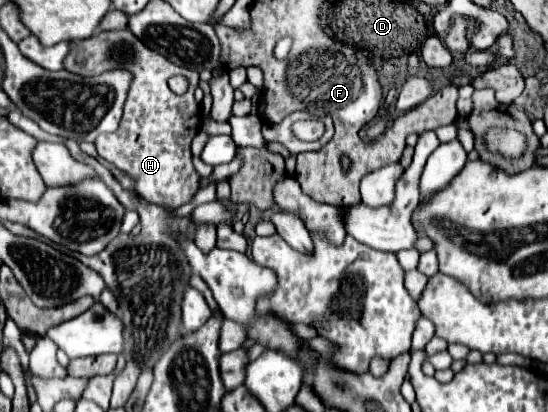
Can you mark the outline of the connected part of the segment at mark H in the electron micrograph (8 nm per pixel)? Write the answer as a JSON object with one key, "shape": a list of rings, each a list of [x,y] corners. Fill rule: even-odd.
{"shape":[[[112,30],[112,32],[98,32],[92,38],[86,40],[74,40],[70,58],[66,58],[66,70],[80,74],[80,76],[98,76],[108,70],[128,70],[132,72],[132,86],[128,90],[128,98],[124,104],[124,116],[120,120],[120,126],[112,134],[102,134],[96,140],[96,150],[98,154],[112,162],[116,168],[120,168],[124,174],[128,174],[134,180],[134,190],[150,204],[162,206],[166,210],[176,210],[196,196],[200,190],[200,176],[192,166],[192,154],[190,154],[190,142],[192,138],[200,132],[202,124],[202,114],[200,114],[200,104],[194,100],[194,90],[198,86],[198,74],[192,70],[186,70],[182,66],[172,64],[166,60],[162,54],[146,48],[130,30]],[[174,74],[182,74],[188,78],[188,92],[178,96],[168,88],[168,78]]]}

